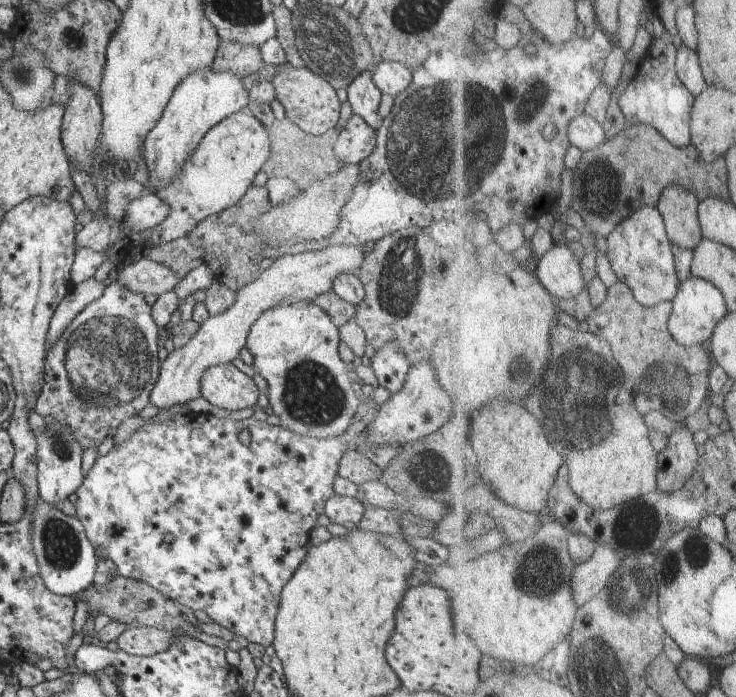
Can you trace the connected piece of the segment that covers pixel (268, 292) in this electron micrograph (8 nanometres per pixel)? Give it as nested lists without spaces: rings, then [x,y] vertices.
[[[324,244],[320,251],[306,251],[288,254],[286,251],[272,266],[260,273],[252,284],[236,291],[236,302],[218,316],[210,315],[201,323],[198,334],[186,346],[174,349],[161,363],[160,374],[150,393],[150,405],[160,410],[174,404],[186,404],[201,396],[200,379],[211,366],[228,364],[240,356],[240,350],[247,343],[249,331],[254,323],[270,308],[279,304],[312,301],[316,296],[332,289],[336,276],[352,274],[361,268],[370,247],[349,247]]]

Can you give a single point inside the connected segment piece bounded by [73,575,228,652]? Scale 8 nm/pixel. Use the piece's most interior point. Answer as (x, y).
(137, 604)

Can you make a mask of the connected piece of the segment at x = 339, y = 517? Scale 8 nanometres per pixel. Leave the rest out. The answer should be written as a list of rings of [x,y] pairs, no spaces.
[[[333,494],[324,505],[324,514],[331,523],[356,529],[359,526],[366,507],[355,497]]]

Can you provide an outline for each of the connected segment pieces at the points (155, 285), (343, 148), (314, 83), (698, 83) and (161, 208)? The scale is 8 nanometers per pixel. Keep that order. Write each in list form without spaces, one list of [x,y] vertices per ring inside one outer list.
[[[150,256],[142,257],[119,271],[118,284],[134,294],[161,294],[173,291],[181,278],[178,278],[170,268],[162,266]]]
[[[353,114],[336,140],[336,155],[346,164],[361,163],[372,154],[376,133],[361,116]]]
[[[288,63],[281,67],[272,83],[275,98],[284,106],[285,116],[304,132],[314,136],[334,128],[340,118],[341,102],[330,83],[307,68],[296,68]]]
[[[688,45],[680,49],[678,68],[682,80],[699,97],[711,85],[705,74],[701,54]]]
[[[144,192],[141,196],[126,206],[122,226],[129,227],[134,233],[149,229],[164,222],[170,212],[170,206],[160,200],[154,192]]]

